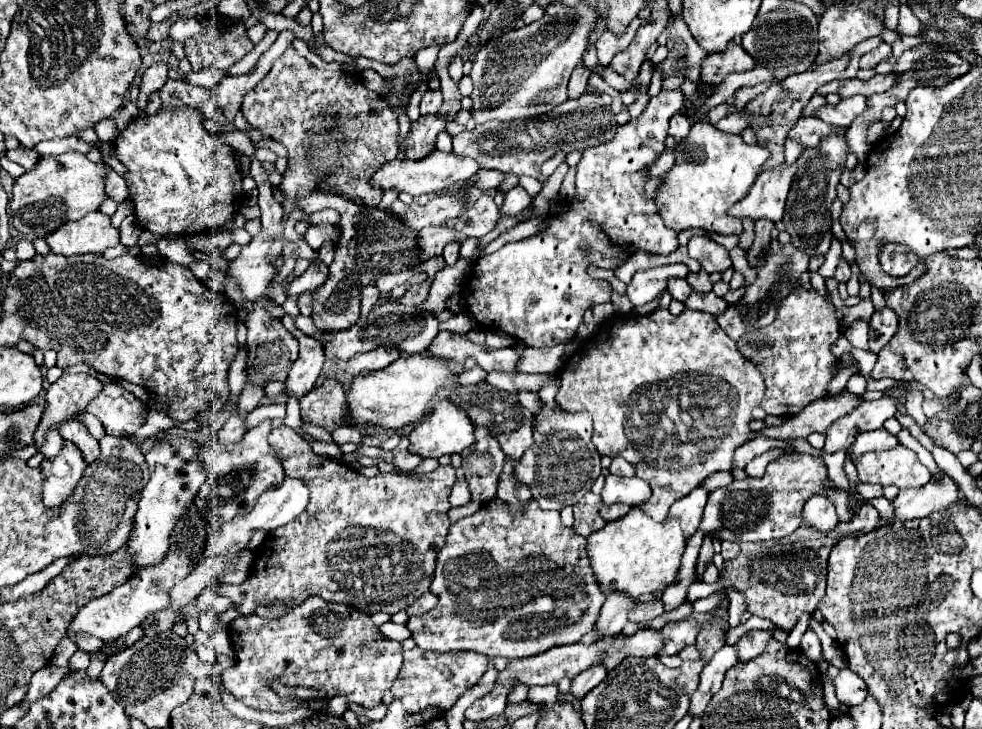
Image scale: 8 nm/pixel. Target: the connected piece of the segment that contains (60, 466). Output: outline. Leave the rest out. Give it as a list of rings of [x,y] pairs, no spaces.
[[[65,441],[65,447],[55,459],[43,459],[43,503],[45,507],[63,505],[77,487],[87,463],[75,445]]]

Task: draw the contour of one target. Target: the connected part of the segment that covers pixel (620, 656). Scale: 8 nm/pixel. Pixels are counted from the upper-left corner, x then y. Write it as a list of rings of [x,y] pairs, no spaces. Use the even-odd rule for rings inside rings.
[[[639,629],[627,639],[627,645],[615,645],[615,653],[607,653],[603,663],[607,669],[613,669],[619,665],[625,657],[657,657],[657,653],[663,649],[661,641],[661,629]]]

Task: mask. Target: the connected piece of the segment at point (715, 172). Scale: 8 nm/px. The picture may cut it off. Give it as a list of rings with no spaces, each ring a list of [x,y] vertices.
[[[705,121],[693,123],[689,135],[677,145],[675,165],[665,175],[667,183],[661,185],[655,195],[659,197],[659,205],[663,205],[665,225],[677,233],[689,227],[699,227],[719,235],[741,235],[741,219],[729,215],[729,209],[747,195],[747,189],[753,185],[767,159],[767,149],[747,145],[741,135],[719,131]]]

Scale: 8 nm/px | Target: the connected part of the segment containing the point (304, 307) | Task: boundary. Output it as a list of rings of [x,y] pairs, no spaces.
[[[311,291],[301,293],[301,295],[299,295],[299,299],[297,299],[297,307],[299,307],[301,315],[309,317],[309,315],[311,315],[311,305],[313,305],[313,293],[311,293]]]

